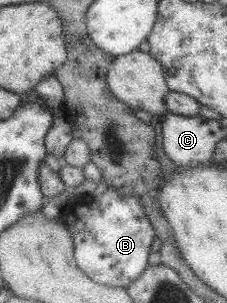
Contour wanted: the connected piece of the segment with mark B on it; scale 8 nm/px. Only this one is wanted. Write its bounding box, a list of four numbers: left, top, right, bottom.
[60,187,155,287]

